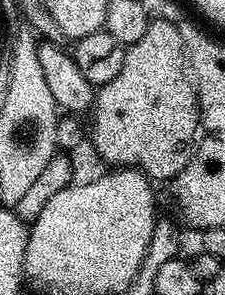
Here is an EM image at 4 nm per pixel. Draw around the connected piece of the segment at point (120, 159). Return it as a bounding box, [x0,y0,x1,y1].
[90,19,198,182]

